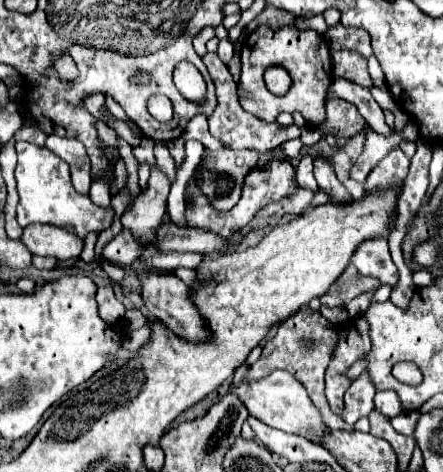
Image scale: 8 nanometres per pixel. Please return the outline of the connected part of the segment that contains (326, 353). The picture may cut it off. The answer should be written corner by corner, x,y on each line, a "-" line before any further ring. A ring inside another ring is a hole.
303,306
299,308
297,314
293,314
291,318
287,318
285,322
279,324
277,328
277,334
275,338
271,338
265,346
263,346
263,354
261,358
249,366
249,372
245,376
245,380
259,380
267,374
271,374
273,370
285,370
289,374
293,374
307,390
311,402
319,408
321,416
323,416
323,422
331,428
331,430
353,430
353,426
345,424
341,420
341,416
335,416
331,410
329,410
329,404
327,404
327,398
323,394
323,376
325,376
325,370
331,362
331,356
333,356
333,348
335,348
335,338
333,338
333,324
327,322
317,310
311,310
309,306
-
305,338
313,338
315,340
315,346
313,348
305,348
301,340

